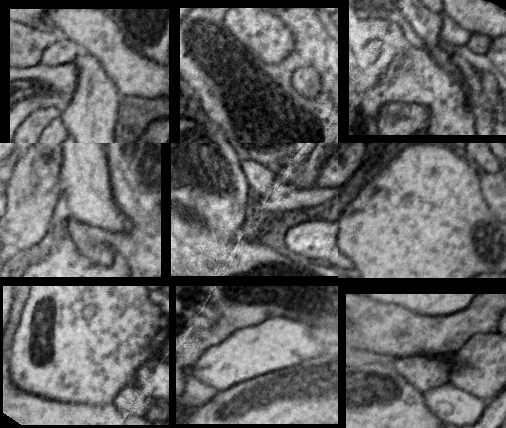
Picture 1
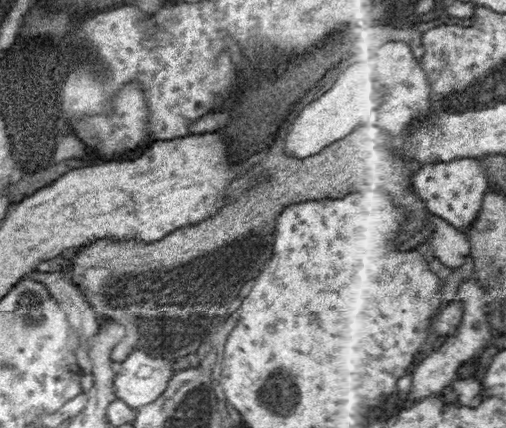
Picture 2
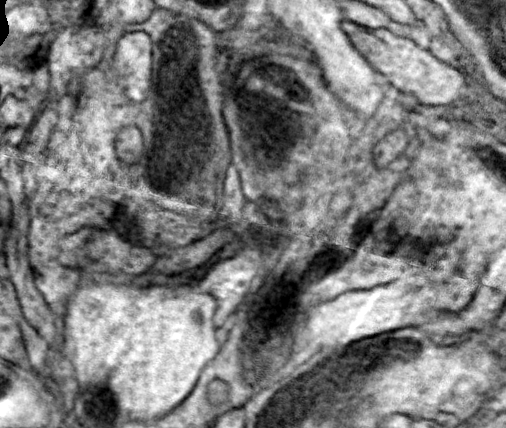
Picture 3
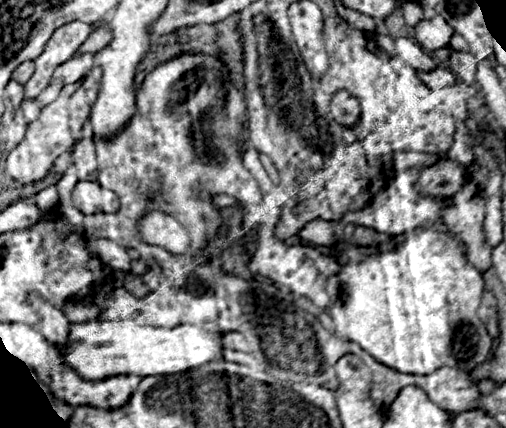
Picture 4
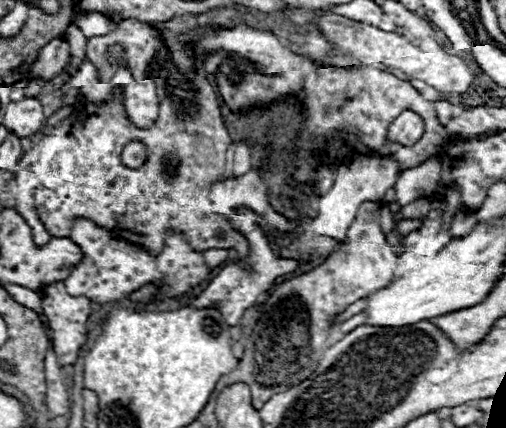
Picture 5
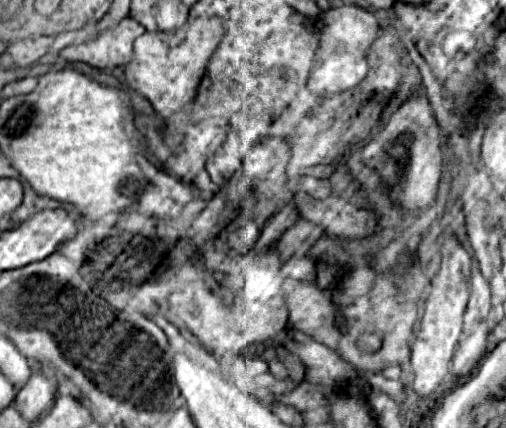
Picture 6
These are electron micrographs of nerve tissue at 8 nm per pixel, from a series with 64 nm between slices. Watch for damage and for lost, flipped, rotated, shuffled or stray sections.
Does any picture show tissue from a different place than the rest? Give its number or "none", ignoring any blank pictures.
2

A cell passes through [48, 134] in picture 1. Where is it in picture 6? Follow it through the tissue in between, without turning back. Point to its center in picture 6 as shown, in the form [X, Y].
[479, 306]

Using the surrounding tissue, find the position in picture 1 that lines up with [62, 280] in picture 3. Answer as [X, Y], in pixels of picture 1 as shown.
[450, 130]

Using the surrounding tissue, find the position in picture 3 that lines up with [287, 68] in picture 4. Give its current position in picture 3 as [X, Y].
[169, 90]

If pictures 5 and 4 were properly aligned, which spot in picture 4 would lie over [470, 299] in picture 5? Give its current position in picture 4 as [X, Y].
[97, 378]

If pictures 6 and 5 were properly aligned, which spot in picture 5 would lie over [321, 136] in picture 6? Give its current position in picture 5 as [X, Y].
[200, 131]

